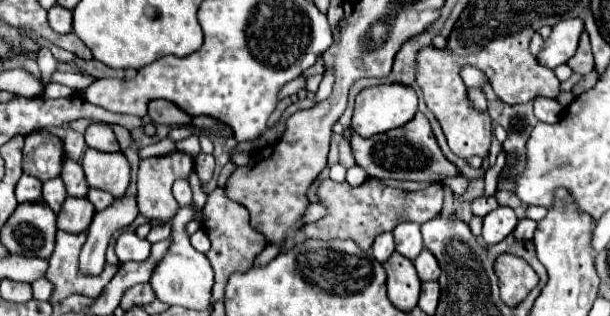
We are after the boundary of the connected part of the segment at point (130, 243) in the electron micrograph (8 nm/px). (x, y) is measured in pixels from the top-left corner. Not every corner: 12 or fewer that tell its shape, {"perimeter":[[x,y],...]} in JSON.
{"perimeter":[[121,232],[115,242],[119,262],[139,262],[151,252],[151,244]]}

